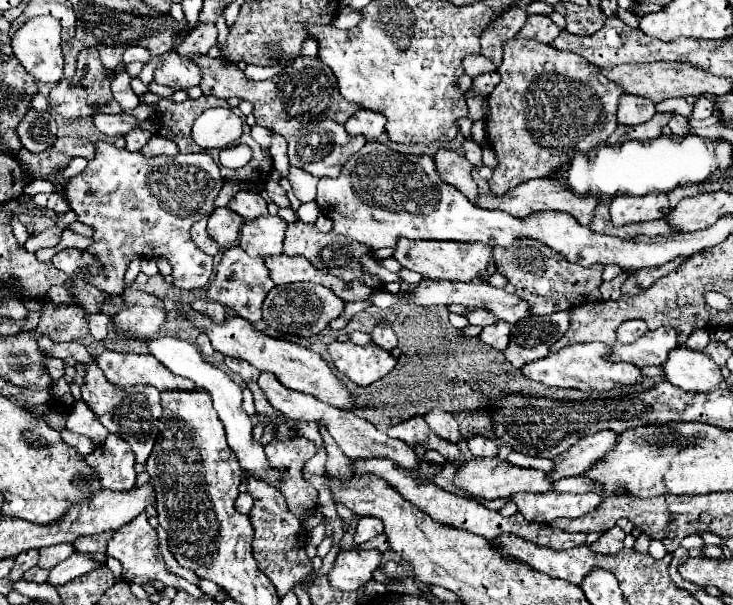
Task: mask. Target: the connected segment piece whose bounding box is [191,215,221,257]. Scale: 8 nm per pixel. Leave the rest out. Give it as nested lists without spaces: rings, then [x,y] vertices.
[[[207,215],[201,219],[201,221],[197,221],[193,227],[191,227],[191,239],[195,241],[195,245],[201,249],[201,251],[205,251],[207,255],[217,255],[219,251],[221,251],[221,247],[217,245],[217,243],[213,243],[213,239],[209,239],[209,233],[207,233]]]

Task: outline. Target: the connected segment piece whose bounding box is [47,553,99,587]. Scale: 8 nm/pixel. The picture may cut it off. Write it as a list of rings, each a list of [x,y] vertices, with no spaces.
[[[73,553],[69,559],[61,561],[57,567],[53,567],[49,571],[49,579],[47,583],[59,587],[59,585],[65,585],[69,583],[71,579],[79,577],[79,575],[85,575],[89,571],[93,571],[99,563],[95,559],[91,559],[87,553]]]

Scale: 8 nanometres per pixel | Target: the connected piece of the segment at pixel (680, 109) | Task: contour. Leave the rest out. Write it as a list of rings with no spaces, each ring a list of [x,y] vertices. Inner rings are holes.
[[[684,98],[667,99],[655,104],[656,112],[676,111],[688,119],[692,116],[693,108]]]

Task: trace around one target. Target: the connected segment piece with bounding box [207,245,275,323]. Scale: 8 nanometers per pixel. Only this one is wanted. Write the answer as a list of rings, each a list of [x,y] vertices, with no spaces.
[[[235,245],[223,253],[219,267],[217,267],[215,281],[207,289],[207,297],[211,301],[217,301],[217,303],[233,309],[237,315],[249,319],[251,323],[255,323],[263,317],[261,315],[263,301],[265,301],[265,295],[269,293],[269,289],[273,289],[273,287],[275,287],[275,283],[273,283],[273,279],[269,279],[269,269],[265,267],[263,259],[249,257],[245,251],[241,251],[239,245]]]

